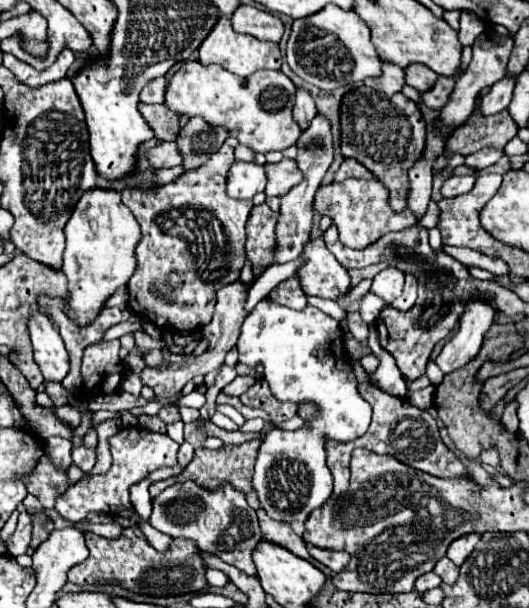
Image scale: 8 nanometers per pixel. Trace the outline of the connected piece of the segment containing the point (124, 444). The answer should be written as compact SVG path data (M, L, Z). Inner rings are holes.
M122 428L118 434L110 438L110 450L112 450L114 460L106 474L84 476L74 486L70 486L60 498L56 498L54 510L64 520L78 522L86 518L90 512L104 512L104 514L118 516L122 510L132 510L130 488L142 482L154 470L176 466L178 444L170 436L156 434L146 428Z

